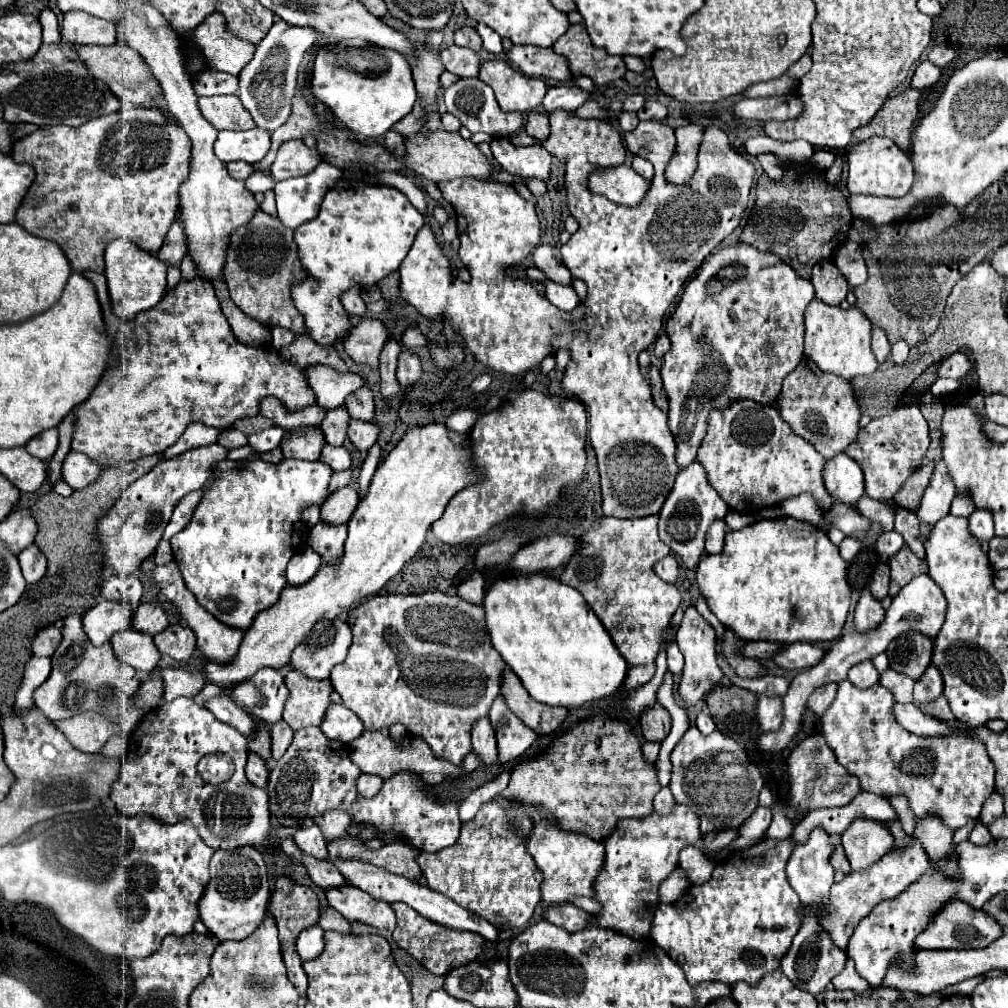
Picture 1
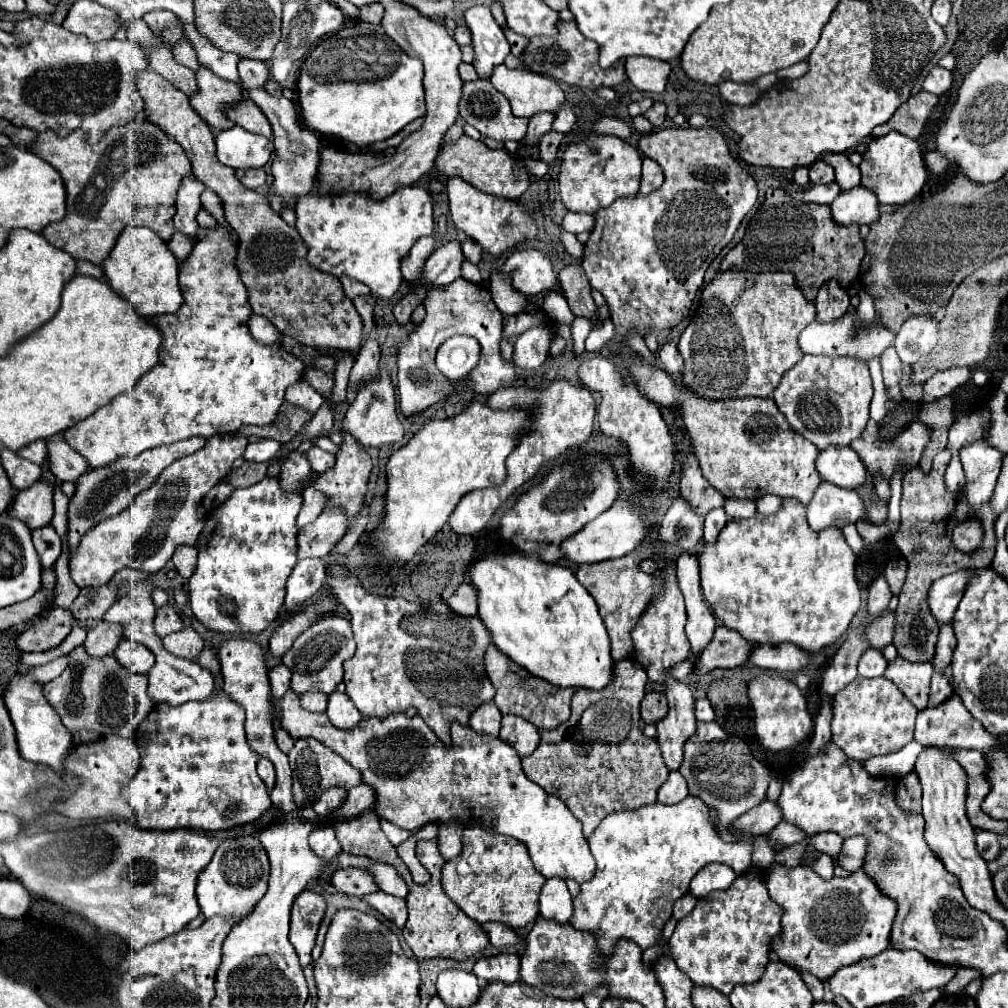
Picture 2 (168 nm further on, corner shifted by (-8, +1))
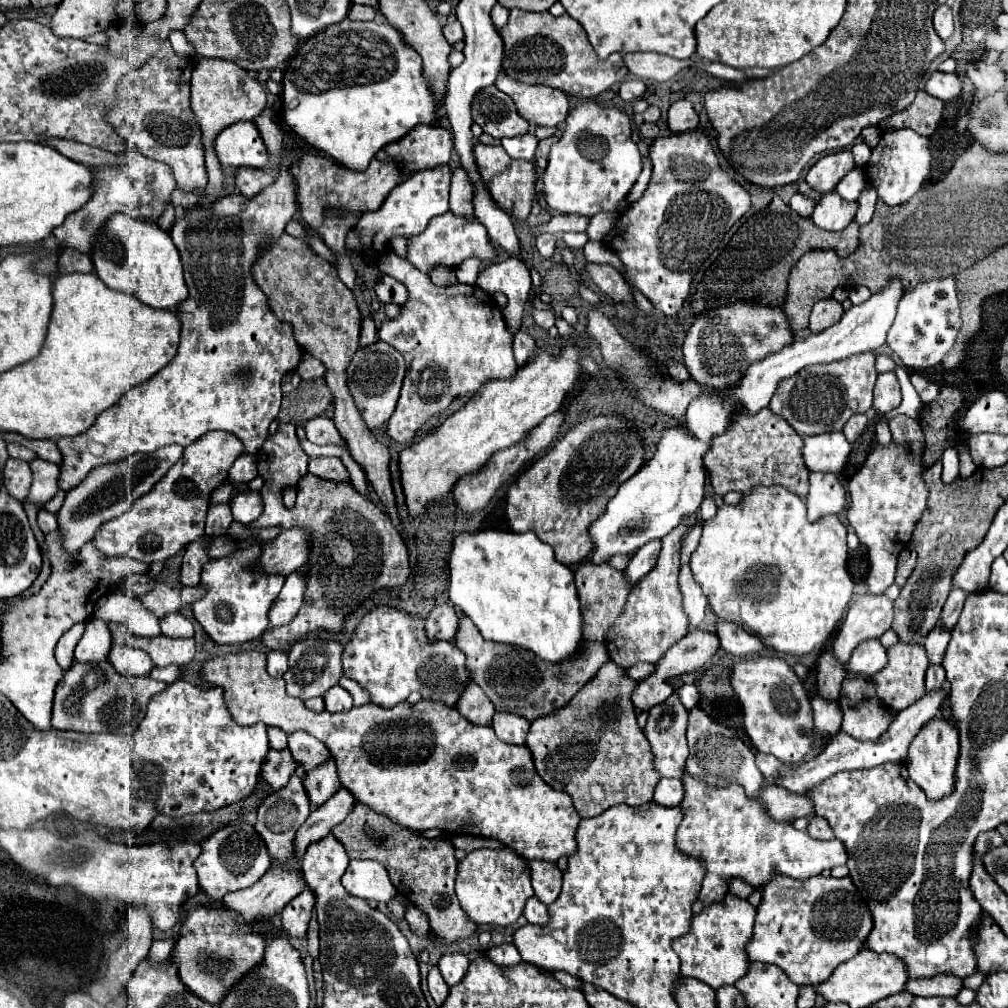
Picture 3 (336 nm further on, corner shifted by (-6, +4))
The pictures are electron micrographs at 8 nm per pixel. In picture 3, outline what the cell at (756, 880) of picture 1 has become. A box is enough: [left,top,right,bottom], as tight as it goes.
[674,894,756,990]

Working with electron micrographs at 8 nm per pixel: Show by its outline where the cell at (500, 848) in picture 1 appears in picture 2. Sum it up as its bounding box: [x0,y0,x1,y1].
[444,825,546,929]

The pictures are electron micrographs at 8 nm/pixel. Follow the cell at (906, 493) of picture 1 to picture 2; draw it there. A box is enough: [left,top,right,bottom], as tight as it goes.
[894,449,996,663]

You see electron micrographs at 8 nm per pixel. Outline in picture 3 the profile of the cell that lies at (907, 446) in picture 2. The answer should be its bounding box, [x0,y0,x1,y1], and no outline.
[842,414,866,442]

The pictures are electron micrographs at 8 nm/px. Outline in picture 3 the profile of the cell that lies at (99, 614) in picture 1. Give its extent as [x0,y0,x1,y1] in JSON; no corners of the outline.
[74,618,112,662]

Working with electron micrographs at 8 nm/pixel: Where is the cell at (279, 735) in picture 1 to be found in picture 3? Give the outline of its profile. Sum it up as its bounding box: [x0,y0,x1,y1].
[268,726,286,750]

